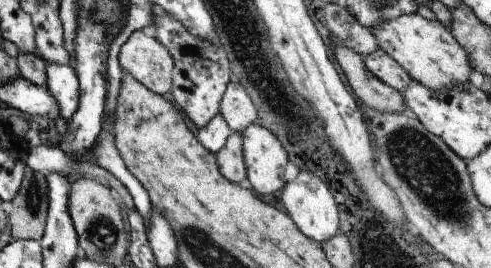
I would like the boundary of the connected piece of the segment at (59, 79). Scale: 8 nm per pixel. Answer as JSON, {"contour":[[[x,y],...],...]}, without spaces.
{"contour":[[[46,61],[46,78],[48,91],[58,103],[60,118],[69,122],[80,105],[80,85],[75,69]]]}

